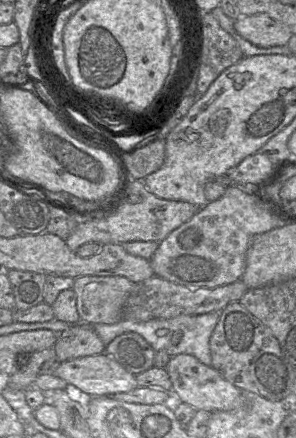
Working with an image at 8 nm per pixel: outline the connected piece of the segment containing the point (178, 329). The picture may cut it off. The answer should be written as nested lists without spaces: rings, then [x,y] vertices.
[[[215,311],[201,315],[180,315],[172,319],[152,319],[147,322],[134,322],[122,319],[115,324],[95,324],[92,325],[92,328],[105,346],[124,333],[135,332],[141,335],[155,352],[165,351],[171,357],[178,354],[189,354],[196,357],[206,366],[212,366],[210,337],[219,321],[221,312]]]

